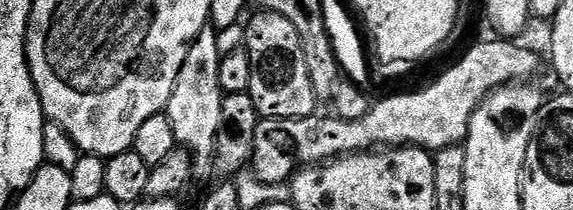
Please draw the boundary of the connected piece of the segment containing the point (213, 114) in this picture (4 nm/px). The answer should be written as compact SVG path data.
M206 24L186 53L186 60L175 80L174 91L167 101L165 113L174 128L179 146L187 149L192 156L193 172L210 173L214 167L216 139L222 119L224 92L218 71L221 69L223 54L218 51L218 31L212 24Z

